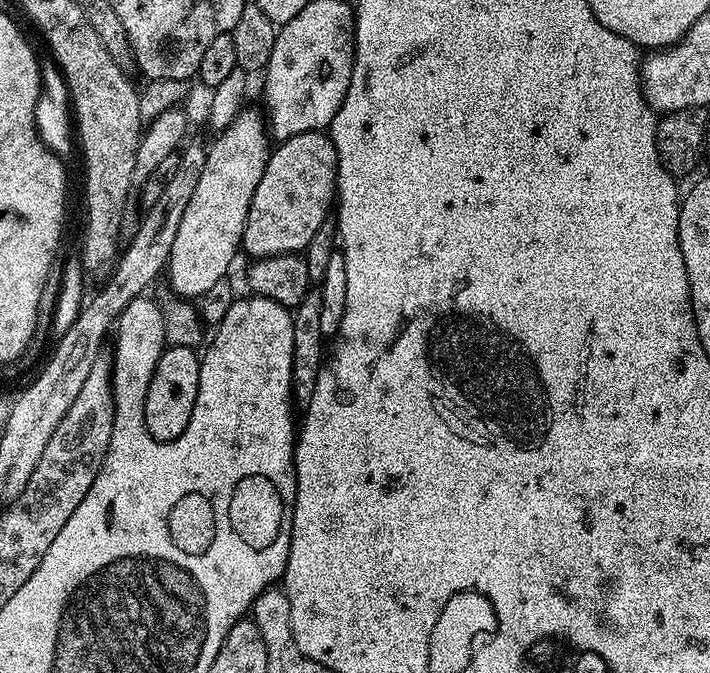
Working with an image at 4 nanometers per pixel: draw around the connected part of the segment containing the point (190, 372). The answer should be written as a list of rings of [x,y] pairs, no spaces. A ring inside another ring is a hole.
[[[181,344],[165,347],[158,358],[156,372],[150,378],[144,399],[144,425],[153,440],[177,440],[194,414],[200,381],[200,356],[196,348]]]

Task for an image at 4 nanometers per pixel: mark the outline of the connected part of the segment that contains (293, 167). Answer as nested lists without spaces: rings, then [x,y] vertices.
[[[323,131],[307,132],[306,134],[294,134],[294,138],[281,140],[271,149],[266,170],[262,170],[262,182],[258,182],[258,190],[254,190],[254,202],[250,202],[250,214],[246,214],[246,226],[244,227],[244,239],[242,241],[243,255],[252,256],[253,261],[265,260],[271,256],[290,256],[303,253],[303,248],[315,238],[320,232],[320,227],[324,224],[324,219],[329,219],[334,208],[336,198],[336,151],[332,145],[331,135]]]

